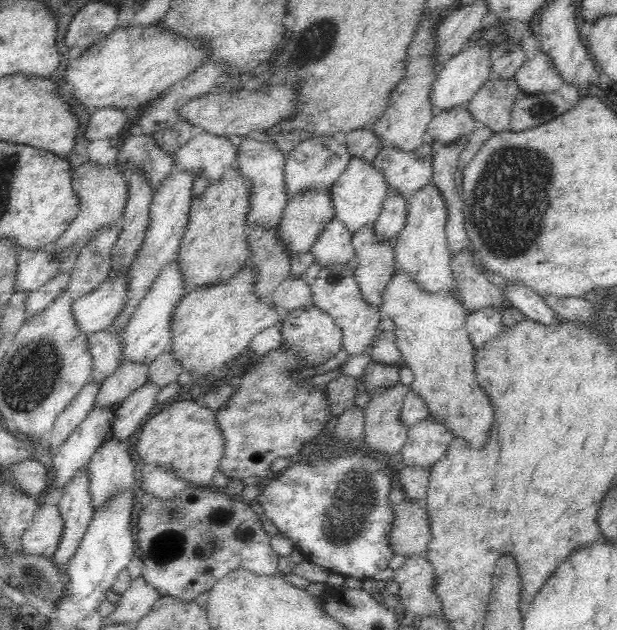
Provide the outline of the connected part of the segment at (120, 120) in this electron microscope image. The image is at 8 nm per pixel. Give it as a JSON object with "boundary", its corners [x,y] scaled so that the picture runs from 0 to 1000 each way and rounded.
{"boundary":[[[185,168],[159,171],[144,187],[136,216],[143,224],[162,219],[188,221],[204,190],[206,183],[199,173]]]}

